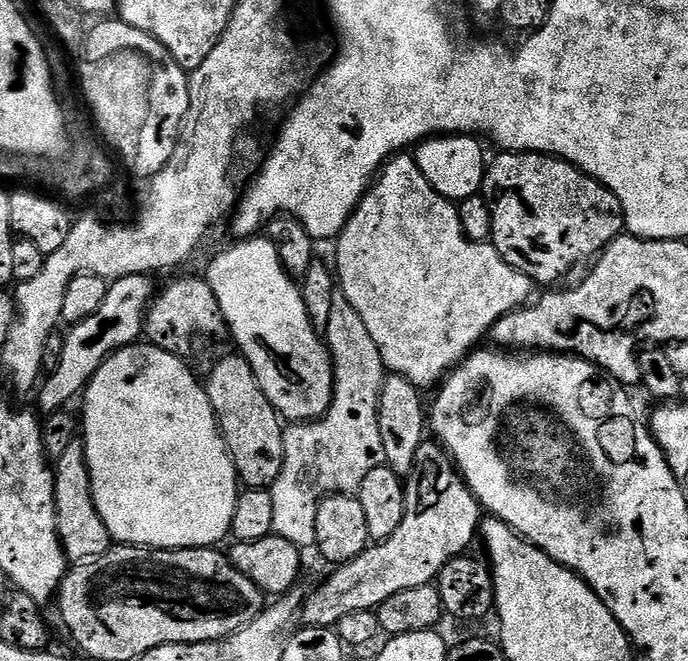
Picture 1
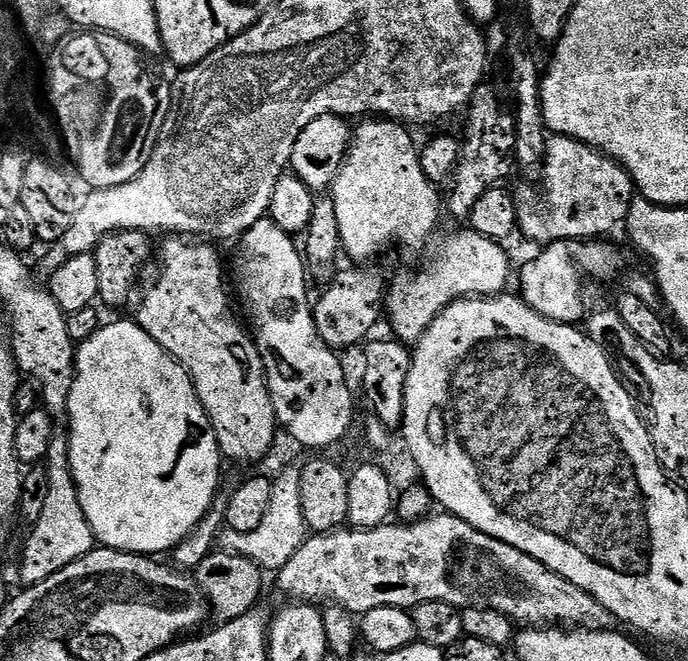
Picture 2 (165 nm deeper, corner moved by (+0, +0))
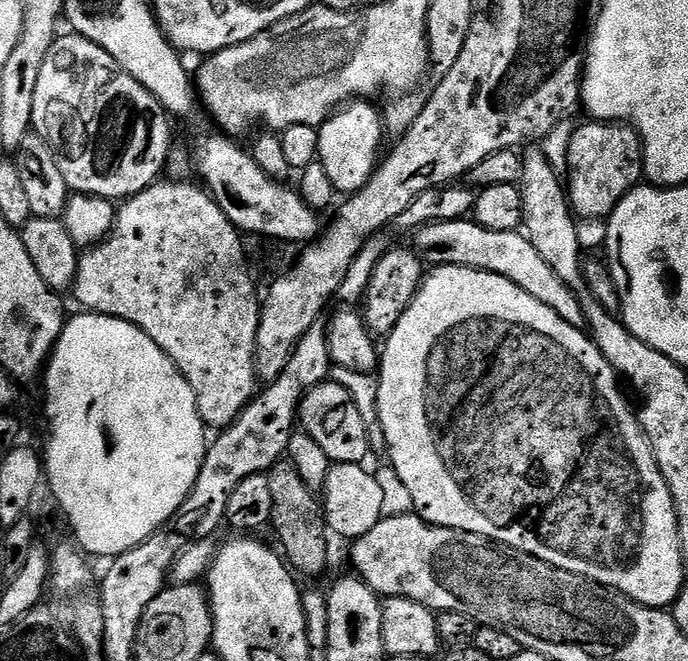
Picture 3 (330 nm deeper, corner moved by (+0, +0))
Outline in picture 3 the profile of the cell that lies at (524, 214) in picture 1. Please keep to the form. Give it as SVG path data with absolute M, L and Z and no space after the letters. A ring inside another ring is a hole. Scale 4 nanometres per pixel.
M592 120L576 126L570 138L566 191L569 205L577 217L603 220L618 202L641 183L644 176L644 144L640 134L630 124Z

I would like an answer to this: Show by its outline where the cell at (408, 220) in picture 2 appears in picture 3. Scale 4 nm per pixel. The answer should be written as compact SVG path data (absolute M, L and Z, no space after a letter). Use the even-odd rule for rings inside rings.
M349 102L319 125L318 163L330 174L337 193L351 194L366 186L378 167L380 143L386 140L386 133L381 113L372 104L375 103Z

